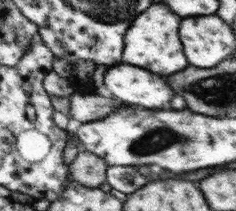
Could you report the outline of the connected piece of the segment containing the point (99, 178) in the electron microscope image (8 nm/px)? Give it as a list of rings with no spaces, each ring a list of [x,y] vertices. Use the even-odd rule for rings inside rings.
[[[84,149],[77,153],[70,165],[70,180],[83,186],[98,188],[107,181],[107,166],[104,158]]]

